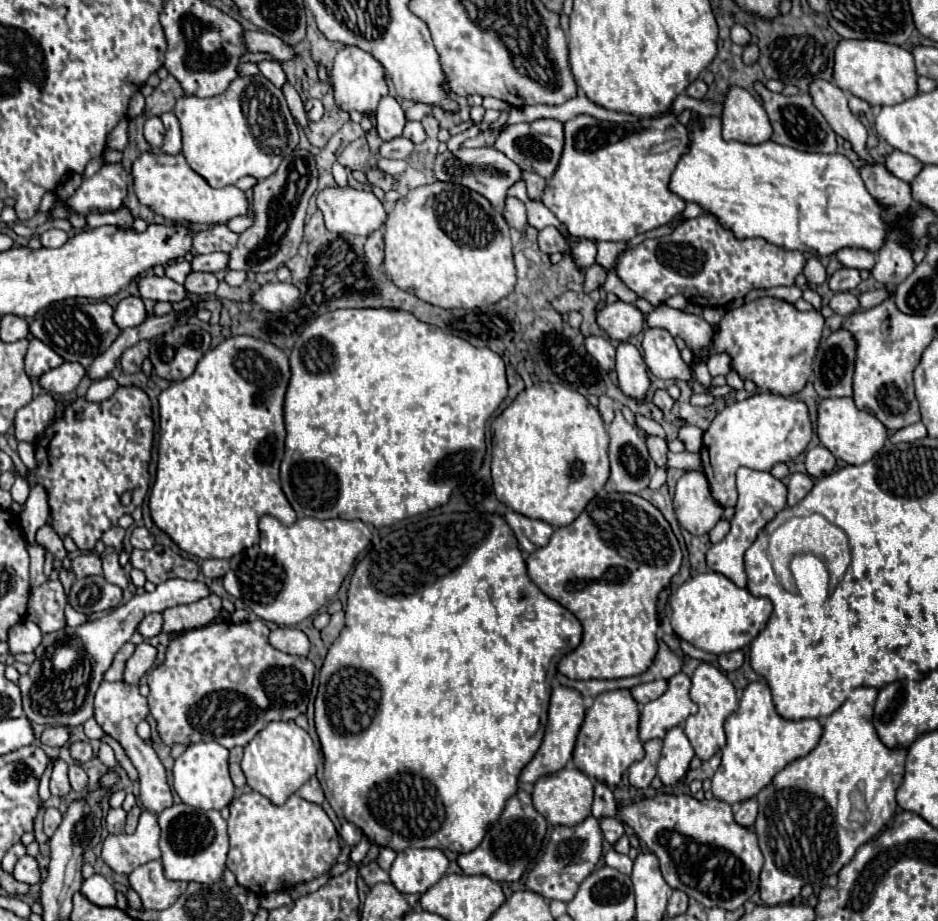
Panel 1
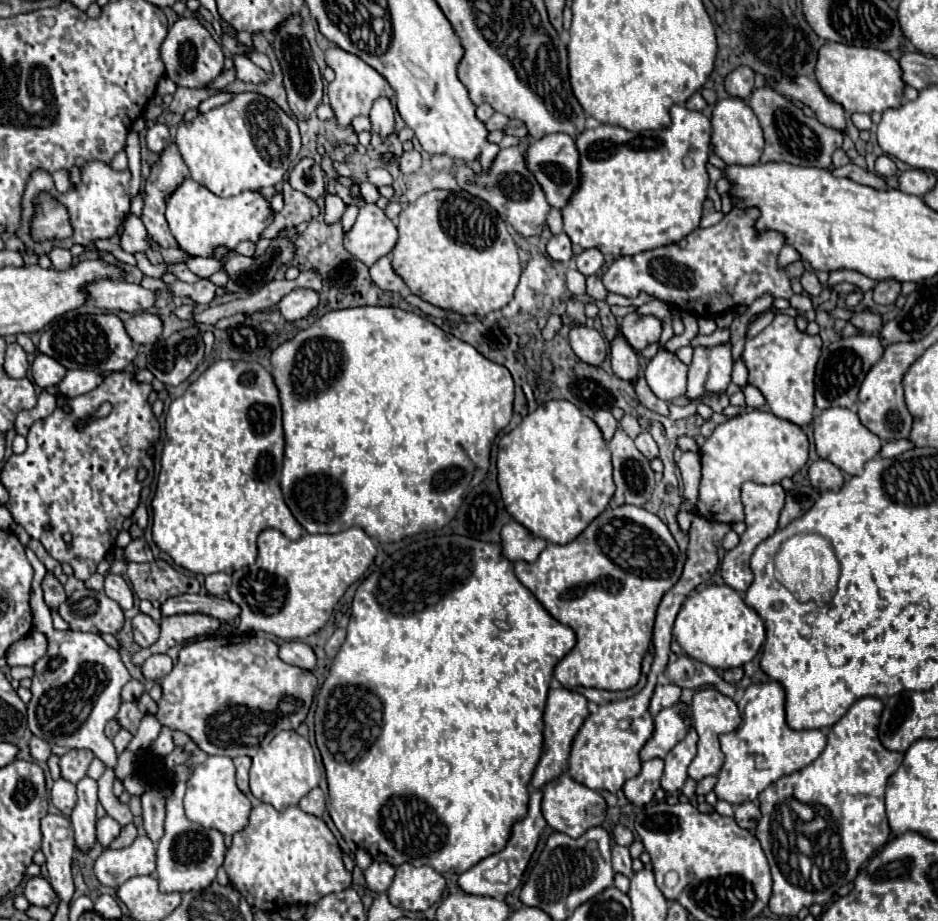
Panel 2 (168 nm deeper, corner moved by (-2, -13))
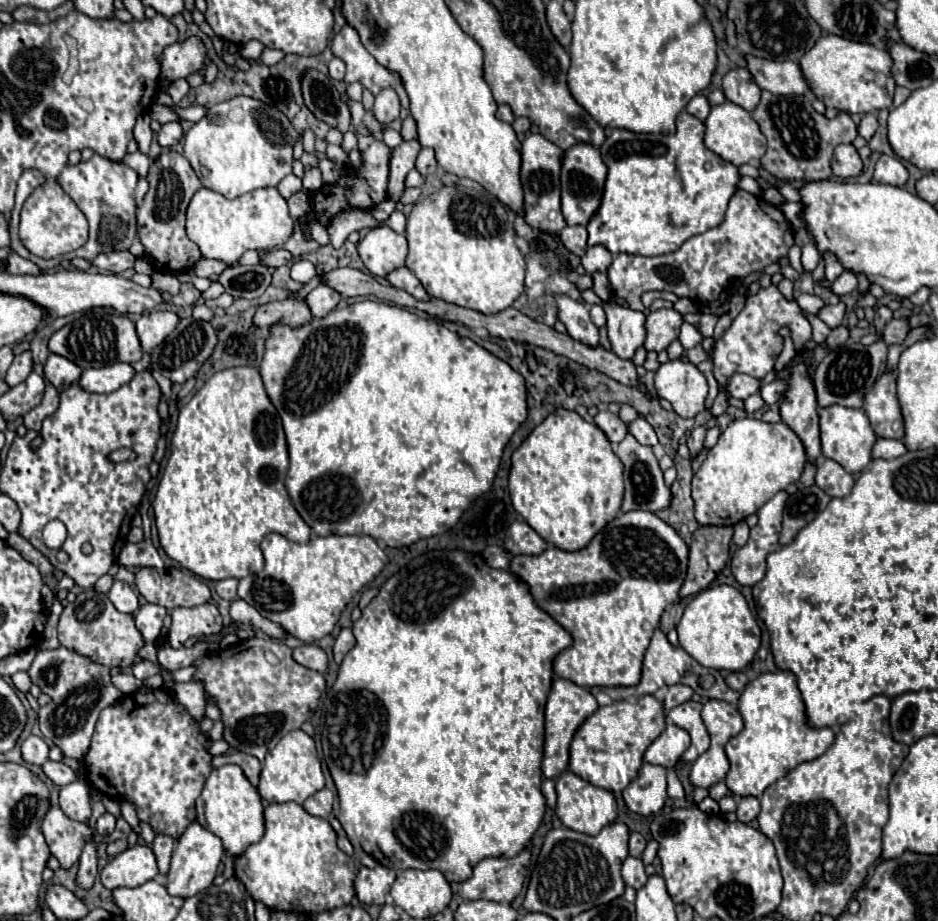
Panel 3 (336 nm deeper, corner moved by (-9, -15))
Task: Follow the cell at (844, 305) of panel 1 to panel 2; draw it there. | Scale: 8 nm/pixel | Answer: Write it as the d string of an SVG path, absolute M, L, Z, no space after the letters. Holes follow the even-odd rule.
M854 310L852 318L850 318L850 324L854 324L860 332L866 332L866 334L876 334L882 328L880 316L876 316L868 310Z

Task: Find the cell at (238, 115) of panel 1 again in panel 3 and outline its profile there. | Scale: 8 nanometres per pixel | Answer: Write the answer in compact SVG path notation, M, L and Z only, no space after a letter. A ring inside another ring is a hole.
M237 96L209 106L207 114L185 134L183 148L205 188L225 198L237 198L257 188L277 186L291 174L295 140L297 130L283 112L255 98Z

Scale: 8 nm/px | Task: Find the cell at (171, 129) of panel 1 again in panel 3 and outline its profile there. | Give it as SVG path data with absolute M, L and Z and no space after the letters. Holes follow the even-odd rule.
M165 148L149 168L149 190L143 196L143 204L137 208L139 240L145 246L145 254L151 258L153 268L163 274L191 270L199 260L201 252L185 232L185 210L191 196L203 186L193 172L187 158L171 148Z

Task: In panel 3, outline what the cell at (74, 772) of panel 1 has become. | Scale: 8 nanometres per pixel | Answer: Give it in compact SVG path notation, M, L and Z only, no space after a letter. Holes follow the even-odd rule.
M89 842L83 848L83 854L79 858L79 868L77 868L75 882L83 890L89 890L93 886L93 882L95 882L95 876L97 876L97 856L95 856L95 848L97 848L97 844L95 842Z

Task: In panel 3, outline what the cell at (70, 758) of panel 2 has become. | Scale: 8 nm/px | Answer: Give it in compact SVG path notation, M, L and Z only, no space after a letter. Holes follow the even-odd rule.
M47 760L41 768L43 768L45 776L47 776L53 784L57 784L57 786L67 786L67 784L71 784L71 782L77 780L75 772L73 772L67 764L63 764L63 762Z

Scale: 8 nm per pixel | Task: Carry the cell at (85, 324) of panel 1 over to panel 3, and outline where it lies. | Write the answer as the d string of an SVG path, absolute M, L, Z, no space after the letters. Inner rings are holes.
M91 308L71 324L65 324L49 338L49 350L53 354L65 356L67 360L75 362L77 366L85 368L103 368L115 362L137 362L143 356L135 324L121 314L111 314L103 308Z

